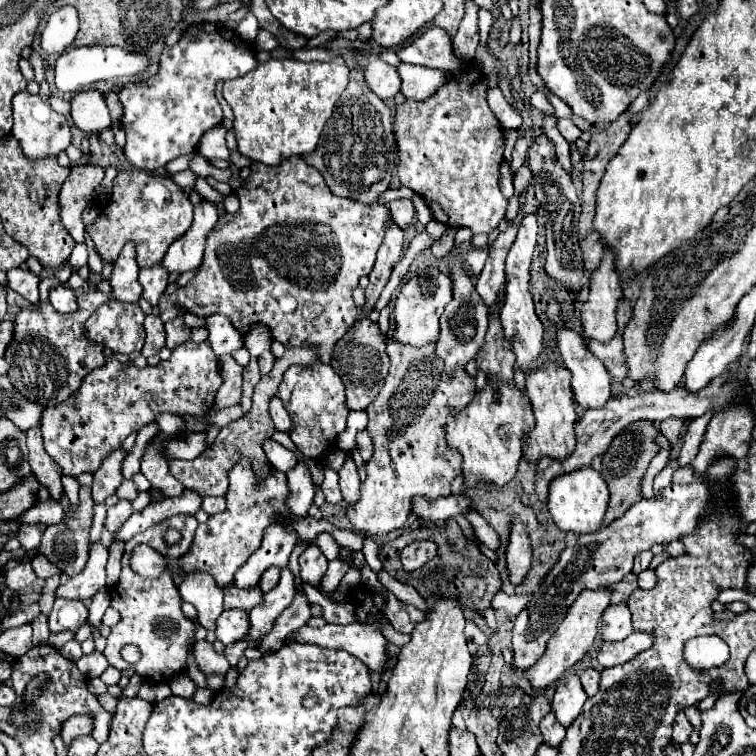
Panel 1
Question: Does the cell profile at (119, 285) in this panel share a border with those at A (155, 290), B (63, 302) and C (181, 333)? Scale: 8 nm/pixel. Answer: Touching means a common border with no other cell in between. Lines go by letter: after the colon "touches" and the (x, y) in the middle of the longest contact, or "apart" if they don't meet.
A: touches (139, 283)
B: apart
C: apart

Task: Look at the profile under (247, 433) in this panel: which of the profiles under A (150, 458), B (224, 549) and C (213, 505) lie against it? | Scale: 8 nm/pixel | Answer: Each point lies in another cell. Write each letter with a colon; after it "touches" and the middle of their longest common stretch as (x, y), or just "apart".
A: touches (174, 476)
B: touches (252, 472)
C: touches (214, 495)

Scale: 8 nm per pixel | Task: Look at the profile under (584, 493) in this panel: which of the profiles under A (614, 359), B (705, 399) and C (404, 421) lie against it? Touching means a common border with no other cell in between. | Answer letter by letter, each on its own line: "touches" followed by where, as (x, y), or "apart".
A: apart
B: touches (560, 476)
C: apart

